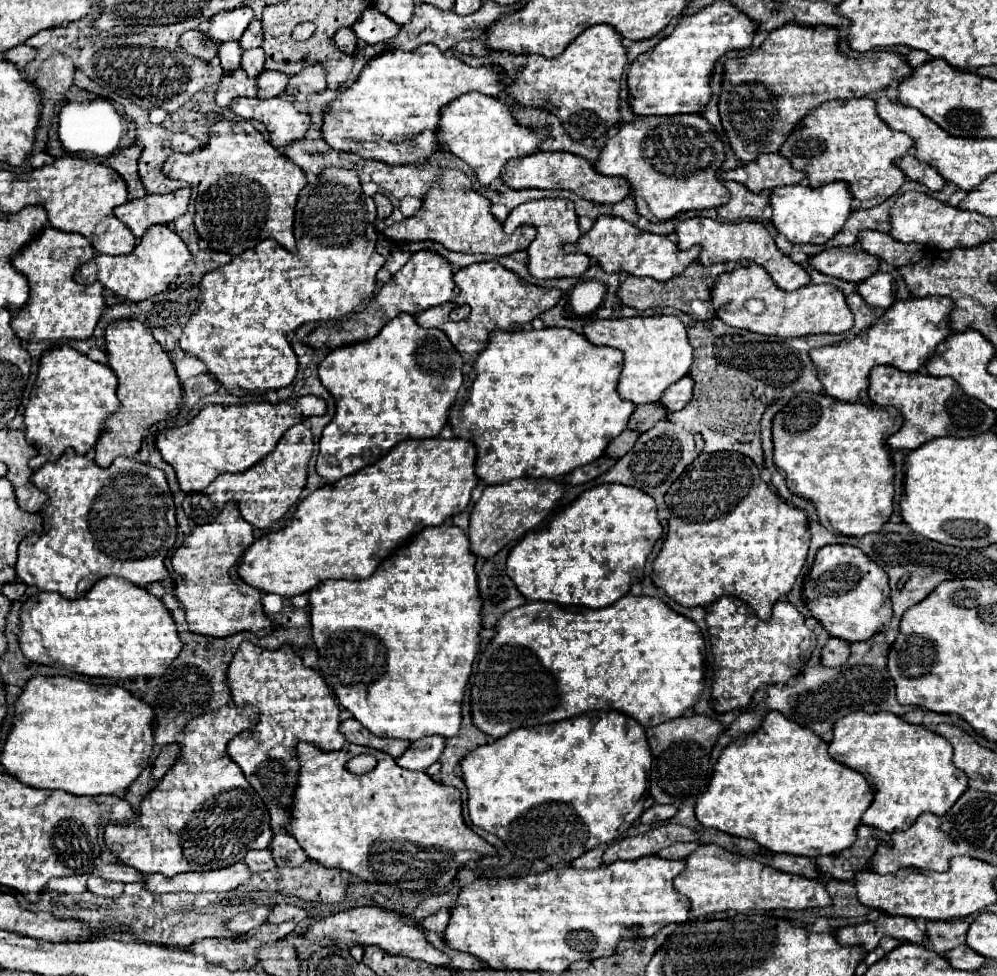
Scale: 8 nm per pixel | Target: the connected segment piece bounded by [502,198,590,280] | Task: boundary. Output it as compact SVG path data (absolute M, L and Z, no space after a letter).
M554 198L554 200L530 200L520 206L516 206L506 222L502 224L506 234L512 234L518 226L534 226L536 228L536 238L528 248L528 270L534 278L564 278L564 276L574 276L580 278L590 264L590 258L586 254L564 254L562 246L568 242L576 242L580 238L580 228L578 228L578 216L574 212L574 204L566 198Z

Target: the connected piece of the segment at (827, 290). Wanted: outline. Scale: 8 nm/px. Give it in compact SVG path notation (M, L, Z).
M762 266L736 268L716 278L712 286L712 304L716 316L734 328L744 328L770 336L808 336L808 334L840 334L852 328L854 318L848 310L844 294L832 284L808 284L794 292L780 290Z

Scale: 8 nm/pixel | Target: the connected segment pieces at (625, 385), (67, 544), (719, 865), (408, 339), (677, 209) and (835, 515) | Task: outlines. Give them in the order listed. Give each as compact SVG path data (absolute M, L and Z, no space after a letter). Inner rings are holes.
M676 316L594 320L584 326L582 334L594 346L610 346L624 354L624 366L618 378L616 392L620 394L620 398L634 404L658 402L662 392L682 376L686 376L692 366L692 346L688 342L684 324Z
M68 450L58 462L48 462L36 470L30 480L48 494L48 502L40 510L44 520L42 532L30 532L18 546L16 574L22 582L36 586L38 590L58 592L68 600L76 600L84 596L98 578L106 576L120 576L136 586L168 578L166 558L170 558L174 550L178 524L174 516L174 500L162 470L126 456L118 456L108 468L100 468L90 456L80 456Z
M698 846L686 858L684 872L674 878L674 890L690 900L690 914L696 919L722 910L806 910L828 906L828 894L824 894L820 880L786 874L752 858L720 858L716 846Z
M410 314L392 318L392 322L388 322L372 340L334 348L318 366L322 386L336 400L336 416L322 432L316 472L328 482L336 482L380 460L402 440L436 438L446 426L448 408L462 386L462 366L462 356L456 348L452 348L446 334L442 330L420 328Z
M700 114L676 116L636 116L632 122L622 124L614 138L608 138L594 168L604 176L624 176L630 182L630 192L636 200L636 212L650 222L676 218L680 212L716 208L728 202L728 190L716 178L716 170L724 162L724 146L716 136L712 124Z
M802 392L794 396L772 420L774 464L786 474L788 490L816 506L822 526L844 536L864 536L880 530L892 516L894 468L890 464L884 438L890 438L896 430L900 430L900 426L900 416L888 408L844 404L828 398L826 394Z

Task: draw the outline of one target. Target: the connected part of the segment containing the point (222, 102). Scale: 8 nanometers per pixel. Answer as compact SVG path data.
M244 70L226 72L218 84L214 100L220 108L228 108L232 104L232 100L238 96L246 96L246 98L256 96L256 82L252 78L248 78L244 74Z

